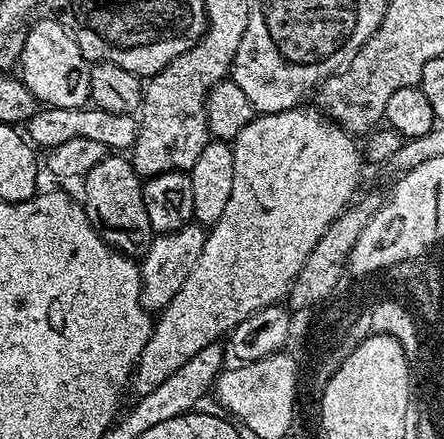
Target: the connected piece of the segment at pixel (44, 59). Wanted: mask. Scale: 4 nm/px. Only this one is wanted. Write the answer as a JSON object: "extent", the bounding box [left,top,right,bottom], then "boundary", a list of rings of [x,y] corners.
{"extent":[17,16,91,108],"boundary":[[[47,16],[40,22],[35,22],[27,30],[27,35],[22,35],[17,61],[19,61],[18,77],[27,85],[29,92],[33,92],[36,103],[50,108],[81,108],[91,102],[91,89],[89,88],[89,76],[91,66],[87,57],[81,52],[77,40],[54,17]]]}

